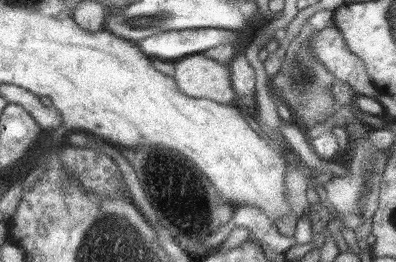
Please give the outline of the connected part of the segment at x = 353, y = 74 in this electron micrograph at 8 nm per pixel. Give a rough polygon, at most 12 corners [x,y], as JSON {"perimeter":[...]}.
{"perimeter":[[336,26],[318,31],[311,52],[356,95],[380,98],[365,63]]}

